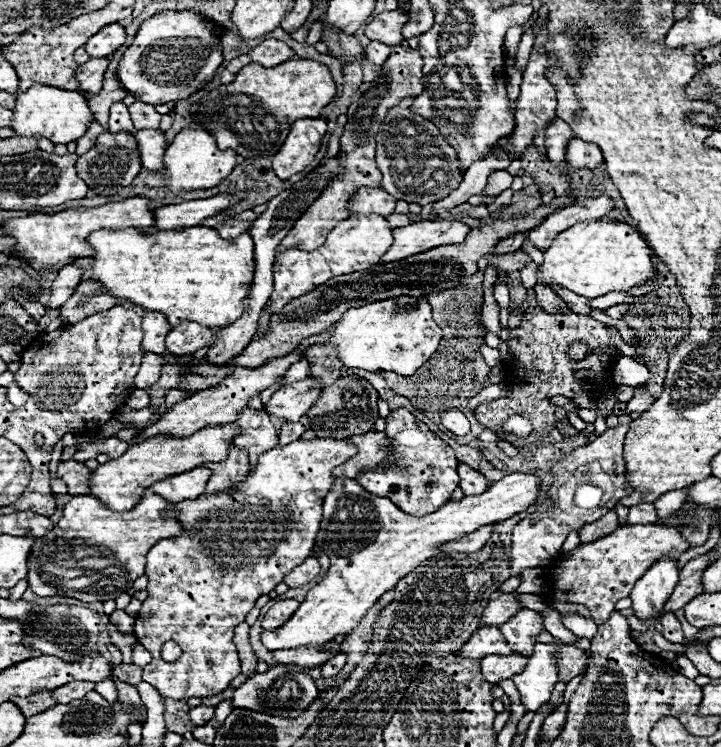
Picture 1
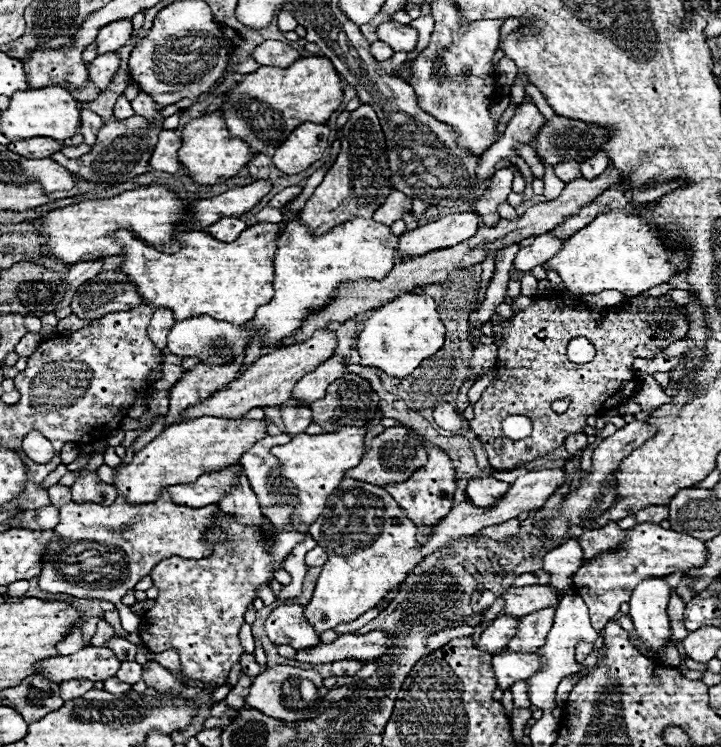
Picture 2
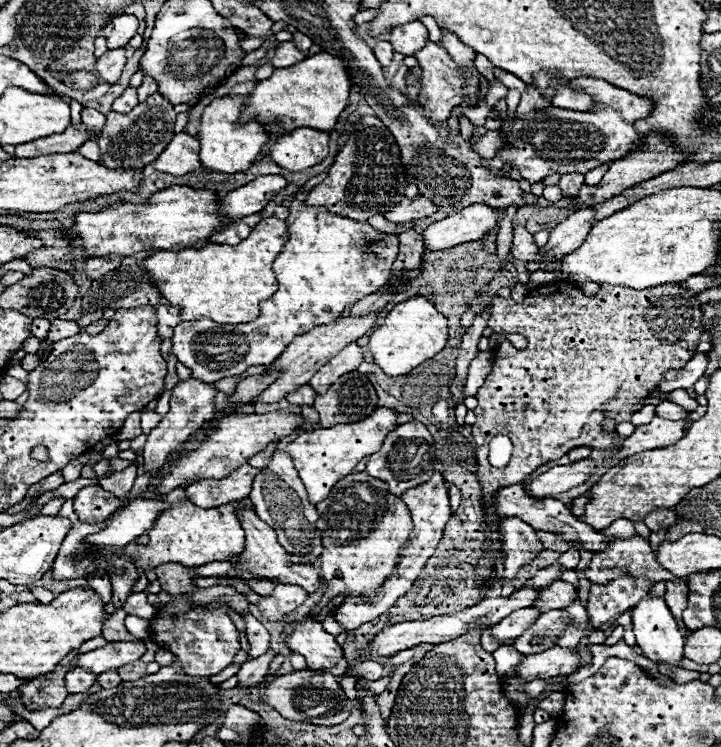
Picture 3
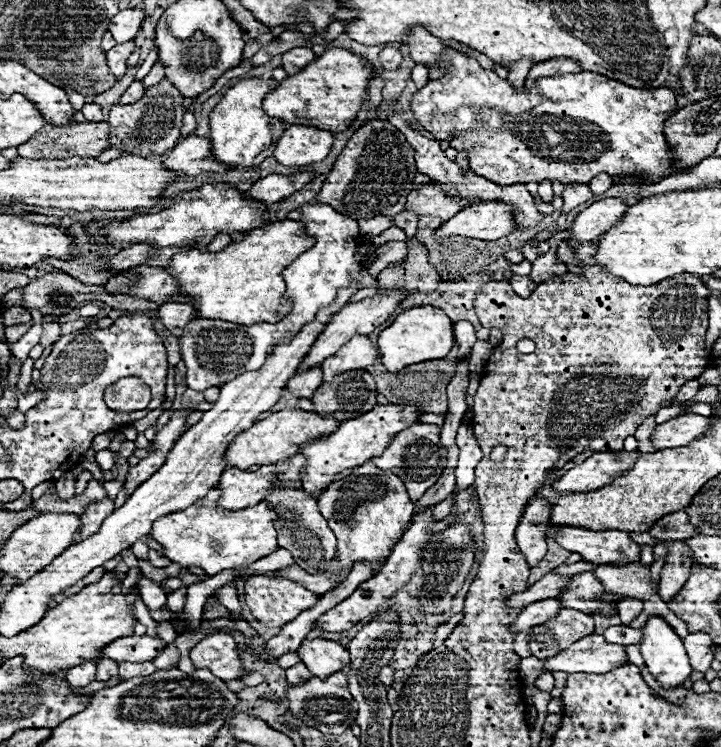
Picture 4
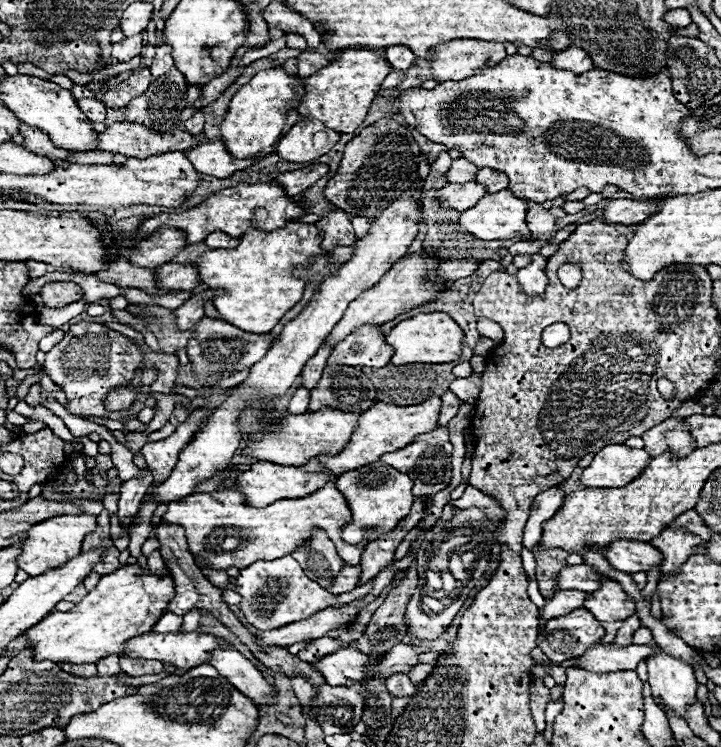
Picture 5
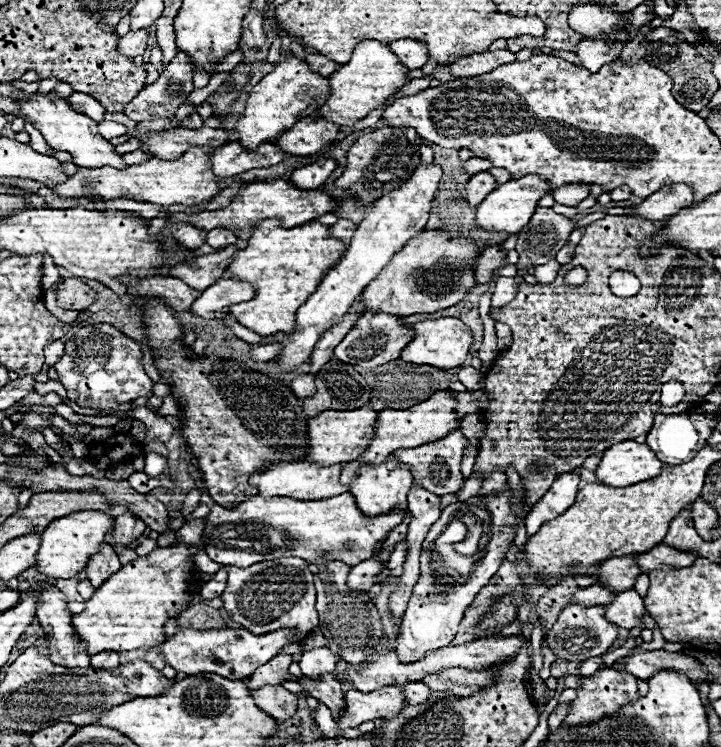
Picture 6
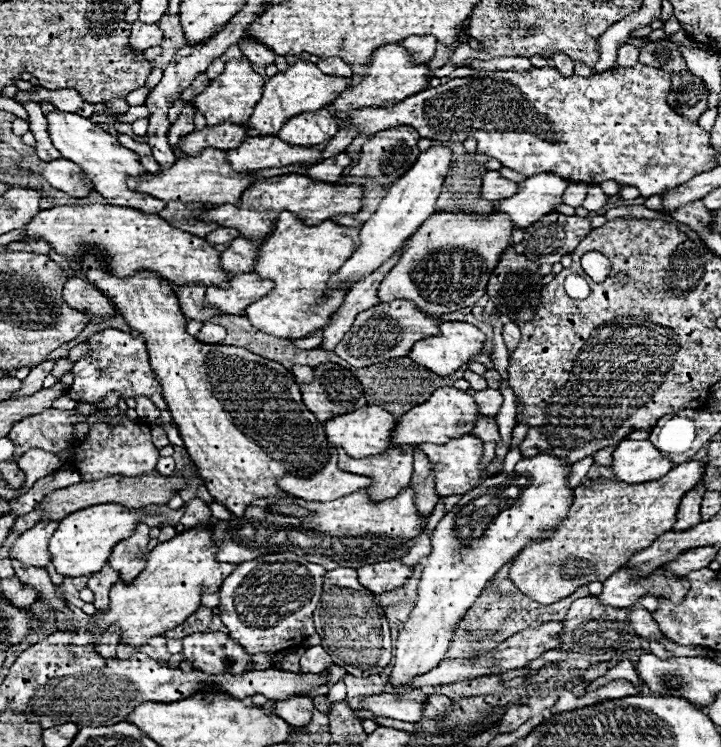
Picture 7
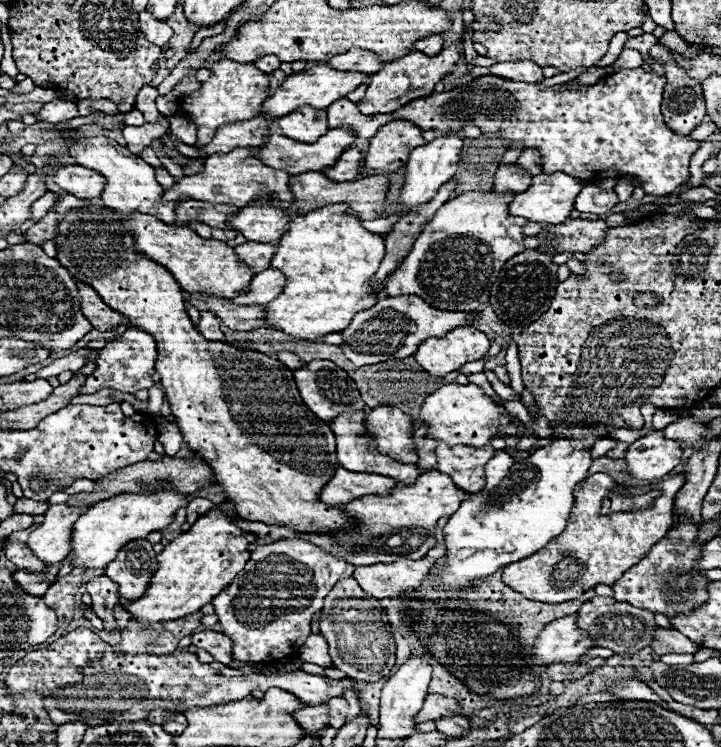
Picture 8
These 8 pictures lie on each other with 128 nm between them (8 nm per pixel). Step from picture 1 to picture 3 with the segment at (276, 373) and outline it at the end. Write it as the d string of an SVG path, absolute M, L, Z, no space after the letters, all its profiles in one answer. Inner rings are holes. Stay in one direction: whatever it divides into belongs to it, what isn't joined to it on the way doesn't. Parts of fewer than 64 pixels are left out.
M376 310L374 314L366 314L366 316L340 316L340 318L334 320L334 322L314 326L310 332L306 332L306 334L302 334L302 336L296 336L296 338L286 346L286 350L278 356L278 362L270 364L270 368L268 368L268 372L272 372L272 370L282 370L280 378L278 378L274 384L270 384L260 396L256 396L254 402L278 402L278 400L284 398L286 394L294 392L298 386L308 384L310 378L312 378L326 362L330 362L330 358L334 358L334 354L338 354L344 346L348 346L350 342L358 340L358 338L364 336L372 326L376 326L378 314L380 314L380 310Z

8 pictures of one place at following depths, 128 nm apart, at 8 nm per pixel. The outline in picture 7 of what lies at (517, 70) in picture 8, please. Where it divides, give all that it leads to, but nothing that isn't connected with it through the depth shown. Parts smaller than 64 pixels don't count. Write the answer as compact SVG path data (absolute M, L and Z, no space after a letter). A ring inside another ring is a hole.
M504 56L504 58L492 58L492 60L474 60L470 68L474 70L518 70L520 74L526 74L530 70L530 60L524 56Z

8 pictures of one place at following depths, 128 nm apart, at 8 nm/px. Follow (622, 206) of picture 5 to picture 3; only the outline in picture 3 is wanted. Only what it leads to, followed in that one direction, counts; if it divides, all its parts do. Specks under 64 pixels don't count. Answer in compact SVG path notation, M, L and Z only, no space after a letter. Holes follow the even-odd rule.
M582 208L550 232L548 244L542 250L556 258L564 258L566 254L570 254L570 250L582 246L586 234L590 232L590 226L594 226L594 208Z

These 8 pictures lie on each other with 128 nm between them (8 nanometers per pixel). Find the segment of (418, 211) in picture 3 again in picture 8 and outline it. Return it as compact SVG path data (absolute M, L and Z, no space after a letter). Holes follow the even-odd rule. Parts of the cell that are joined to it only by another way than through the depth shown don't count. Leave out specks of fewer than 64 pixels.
M502 164L494 176L494 192L498 194L522 194L530 186L532 176L516 164Z

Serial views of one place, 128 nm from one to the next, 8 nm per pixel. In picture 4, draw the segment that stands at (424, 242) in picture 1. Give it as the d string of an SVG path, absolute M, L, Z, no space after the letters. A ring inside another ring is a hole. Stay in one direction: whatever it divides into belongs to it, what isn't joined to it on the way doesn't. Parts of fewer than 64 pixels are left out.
M476 202L454 218L446 220L440 228L440 236L468 236L478 240L498 240L518 230L514 222L514 206L508 202Z

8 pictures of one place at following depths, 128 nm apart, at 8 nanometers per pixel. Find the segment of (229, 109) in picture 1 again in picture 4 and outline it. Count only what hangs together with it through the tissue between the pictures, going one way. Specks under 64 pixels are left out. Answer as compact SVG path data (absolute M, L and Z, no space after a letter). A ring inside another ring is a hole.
M330 48L302 72L284 78L280 86L264 98L264 110L272 118L286 120L286 124L316 126L334 134L344 132L356 120L366 100L366 86L372 74L374 70L364 64L362 56L344 48Z

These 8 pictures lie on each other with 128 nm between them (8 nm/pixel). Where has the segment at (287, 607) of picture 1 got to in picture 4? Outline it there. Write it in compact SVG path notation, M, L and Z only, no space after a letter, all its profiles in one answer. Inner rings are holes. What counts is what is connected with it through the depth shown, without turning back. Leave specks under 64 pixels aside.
M322 638L304 640L298 648L298 654L308 670L318 678L328 678L330 674L342 672L346 662L350 662L350 654L344 646Z

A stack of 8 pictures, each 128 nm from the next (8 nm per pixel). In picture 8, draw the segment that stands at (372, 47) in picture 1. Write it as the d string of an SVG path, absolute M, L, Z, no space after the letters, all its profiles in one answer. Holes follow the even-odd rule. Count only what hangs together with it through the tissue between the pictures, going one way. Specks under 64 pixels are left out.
M434 34L434 38L424 38L422 42L416 42L414 50L420 50L420 52L424 52L428 56L434 56L434 54L438 54L442 50L442 42L444 40L438 34Z

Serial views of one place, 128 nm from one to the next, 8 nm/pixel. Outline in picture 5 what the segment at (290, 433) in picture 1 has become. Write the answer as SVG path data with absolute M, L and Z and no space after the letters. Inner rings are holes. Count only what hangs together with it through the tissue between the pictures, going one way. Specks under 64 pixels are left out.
M322 344L320 350L306 362L306 366L304 366L304 370L302 370L302 386L306 386L308 390L312 390L312 388L318 384L320 374L322 374L322 370L326 368L326 360L328 360L328 356L330 356L330 350L334 350L334 346Z

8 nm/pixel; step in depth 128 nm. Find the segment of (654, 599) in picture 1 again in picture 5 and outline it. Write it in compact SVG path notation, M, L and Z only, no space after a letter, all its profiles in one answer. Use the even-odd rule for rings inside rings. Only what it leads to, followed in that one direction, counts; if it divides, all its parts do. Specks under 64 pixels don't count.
M658 652L648 658L648 682L652 686L652 696L664 710L672 710L676 716L684 718L690 704L696 704L698 682L692 674L694 670L678 658L666 652Z

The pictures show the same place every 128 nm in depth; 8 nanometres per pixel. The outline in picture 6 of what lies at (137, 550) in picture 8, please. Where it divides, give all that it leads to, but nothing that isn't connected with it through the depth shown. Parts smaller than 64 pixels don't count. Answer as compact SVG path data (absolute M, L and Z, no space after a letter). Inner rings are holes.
M122 514L116 518L116 528L112 532L112 540L110 546L118 552L120 548L130 548L130 544L140 538L146 530L146 524L130 514Z

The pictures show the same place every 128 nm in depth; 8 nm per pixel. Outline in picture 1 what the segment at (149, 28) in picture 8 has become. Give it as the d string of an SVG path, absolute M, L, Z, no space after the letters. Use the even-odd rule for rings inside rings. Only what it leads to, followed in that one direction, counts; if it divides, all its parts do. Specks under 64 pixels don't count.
M90 58L86 64L78 66L76 80L80 82L80 88L90 94L98 94L102 90L104 72L106 72L108 64L110 64L108 58Z

